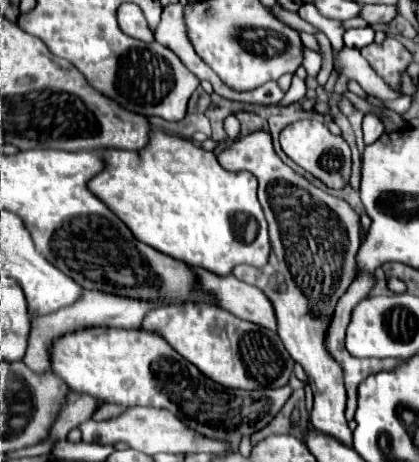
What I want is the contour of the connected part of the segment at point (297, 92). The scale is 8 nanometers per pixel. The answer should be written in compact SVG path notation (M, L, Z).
M294 75L288 93L286 93L276 105L280 105L280 107L284 107L284 105L292 105L292 103L300 101L304 95L306 95L306 85L304 85L304 81L302 81L300 77Z

